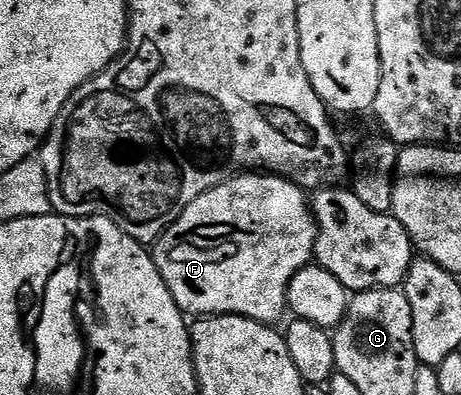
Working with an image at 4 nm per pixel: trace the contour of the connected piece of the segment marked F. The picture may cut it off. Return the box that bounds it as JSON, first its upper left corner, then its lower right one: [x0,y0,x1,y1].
[153,171,315,326]

